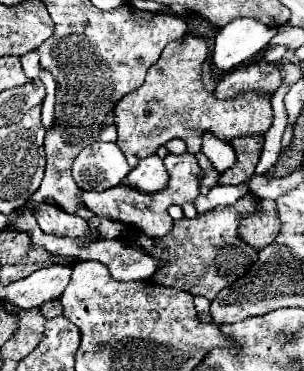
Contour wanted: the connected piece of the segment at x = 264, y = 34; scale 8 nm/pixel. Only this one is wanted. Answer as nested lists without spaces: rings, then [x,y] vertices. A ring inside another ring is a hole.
[[[236,18],[216,34],[214,70],[216,74],[230,72],[236,64],[250,60],[268,46],[276,28],[268,28],[254,18]]]

